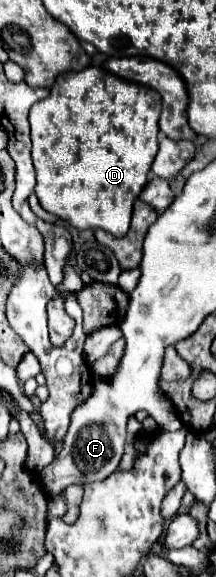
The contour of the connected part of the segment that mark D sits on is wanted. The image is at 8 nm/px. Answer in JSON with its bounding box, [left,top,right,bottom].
[30,67,162,237]

